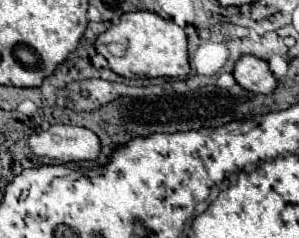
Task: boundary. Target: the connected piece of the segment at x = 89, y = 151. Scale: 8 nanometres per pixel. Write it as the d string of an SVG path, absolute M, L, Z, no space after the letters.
M50 126L48 130L30 136L30 150L36 156L62 162L96 160L100 148L100 138L82 126Z

